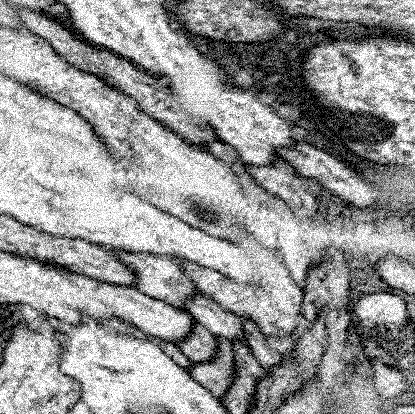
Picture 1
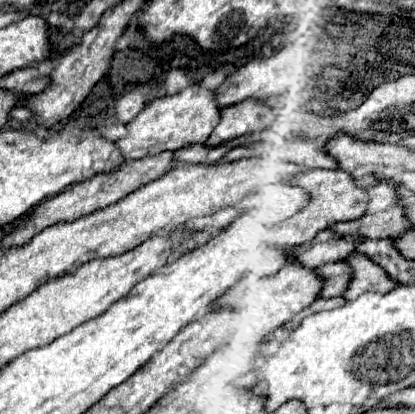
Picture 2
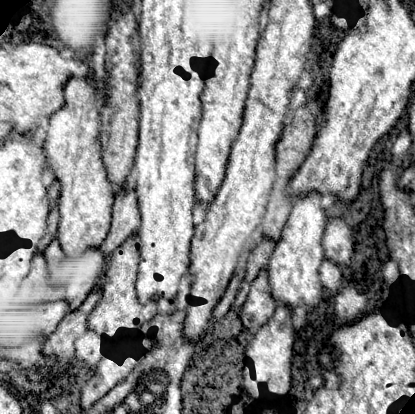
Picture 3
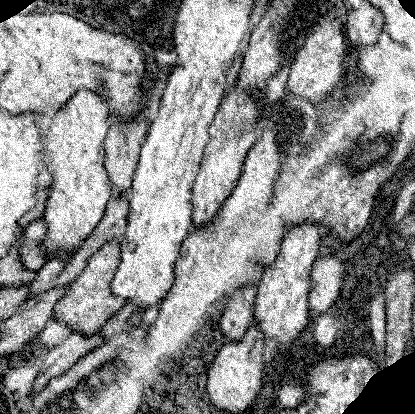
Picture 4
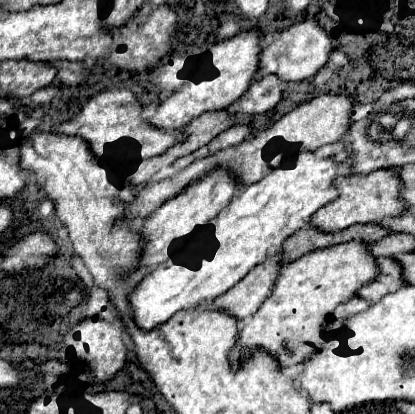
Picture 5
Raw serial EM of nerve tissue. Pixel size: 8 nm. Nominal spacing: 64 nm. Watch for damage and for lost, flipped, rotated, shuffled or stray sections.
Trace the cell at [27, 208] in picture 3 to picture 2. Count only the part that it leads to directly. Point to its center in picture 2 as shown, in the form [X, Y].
[380, 343]

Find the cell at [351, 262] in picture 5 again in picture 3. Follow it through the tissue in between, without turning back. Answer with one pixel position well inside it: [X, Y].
[71, 142]

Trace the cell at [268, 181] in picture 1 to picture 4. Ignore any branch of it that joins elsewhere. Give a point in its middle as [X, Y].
[235, 321]

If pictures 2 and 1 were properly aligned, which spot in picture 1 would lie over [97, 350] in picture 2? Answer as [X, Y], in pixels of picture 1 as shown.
[45, 184]

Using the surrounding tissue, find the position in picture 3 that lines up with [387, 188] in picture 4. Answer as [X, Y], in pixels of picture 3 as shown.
[376, 157]

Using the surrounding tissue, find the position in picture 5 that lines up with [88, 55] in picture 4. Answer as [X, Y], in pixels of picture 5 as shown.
[207, 401]

